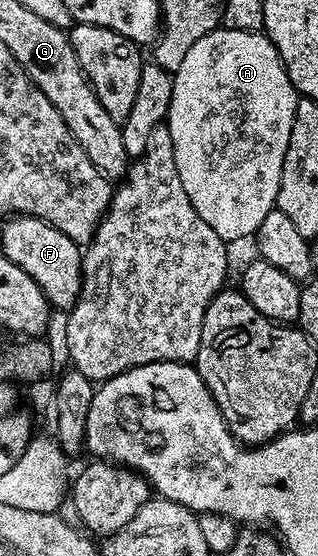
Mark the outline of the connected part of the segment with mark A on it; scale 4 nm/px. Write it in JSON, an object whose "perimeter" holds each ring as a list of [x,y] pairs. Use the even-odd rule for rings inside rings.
{"perimeter":[[[225,27],[214,29],[189,49],[184,63],[180,63],[180,67],[174,72],[172,103],[164,124],[172,135],[172,151],[176,151],[176,171],[180,171],[180,183],[184,183],[184,192],[188,195],[192,207],[196,207],[196,215],[200,215],[200,219],[204,219],[204,223],[208,223],[208,227],[212,227],[212,231],[216,231],[216,235],[220,235],[222,241],[233,243],[241,237],[253,238],[255,231],[260,227],[260,222],[264,220],[264,215],[268,215],[268,211],[277,206],[280,175],[284,171],[284,155],[288,151],[288,139],[292,135],[292,123],[296,119],[299,100],[300,94],[294,88],[292,79],[288,79],[288,71],[276,47],[262,31],[249,33]]]}

